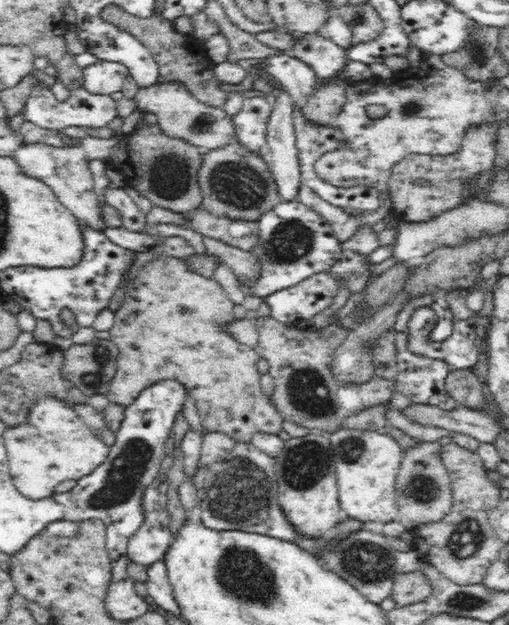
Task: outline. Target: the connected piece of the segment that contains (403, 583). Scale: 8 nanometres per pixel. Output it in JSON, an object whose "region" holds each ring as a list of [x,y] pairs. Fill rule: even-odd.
{"region":[[[420,570],[396,574],[393,577],[392,600],[398,606],[426,600],[432,592],[428,578]]]}

